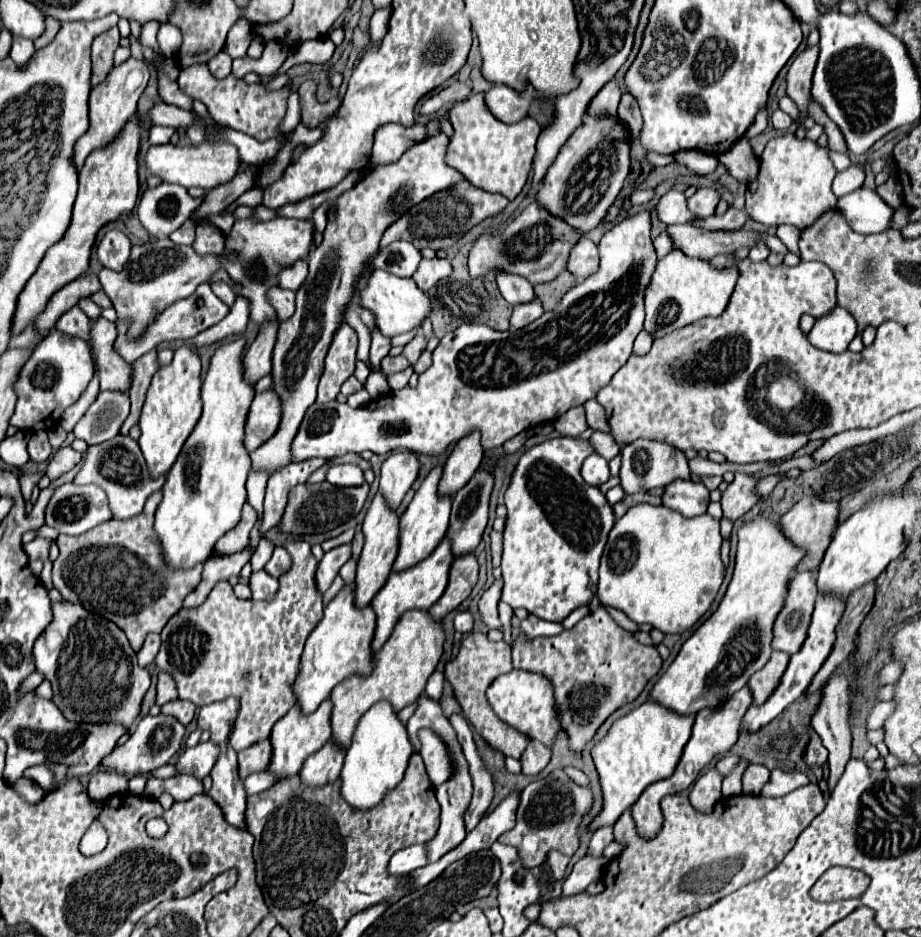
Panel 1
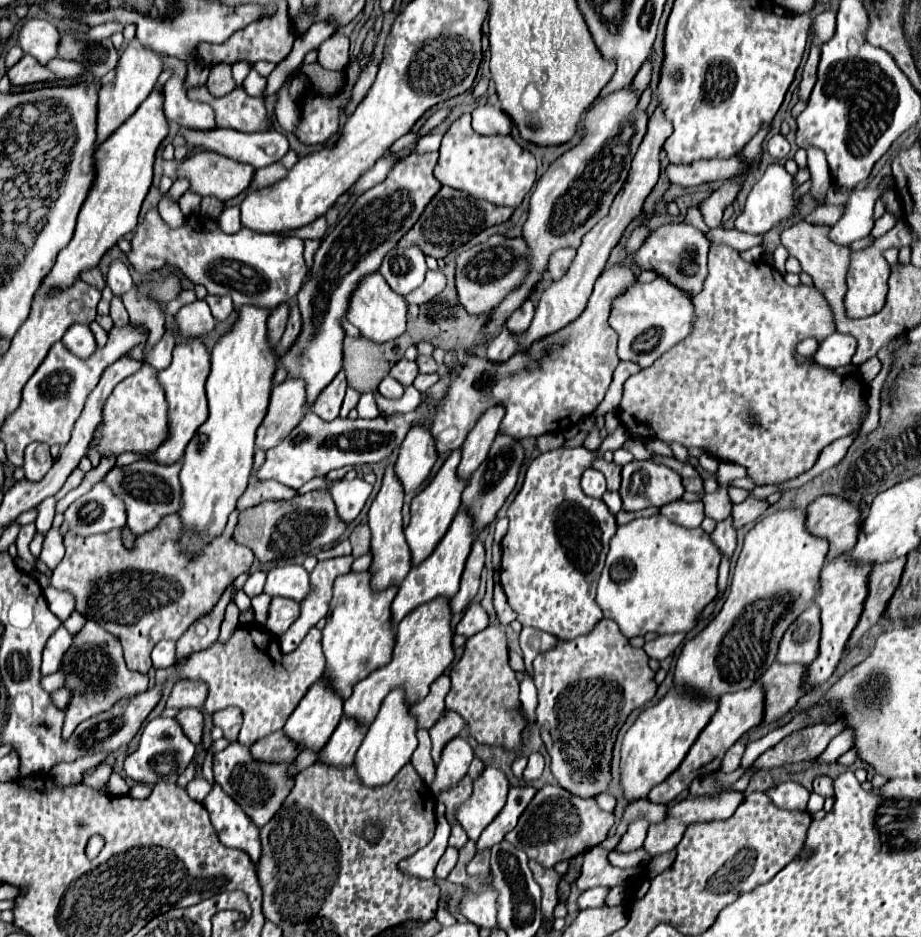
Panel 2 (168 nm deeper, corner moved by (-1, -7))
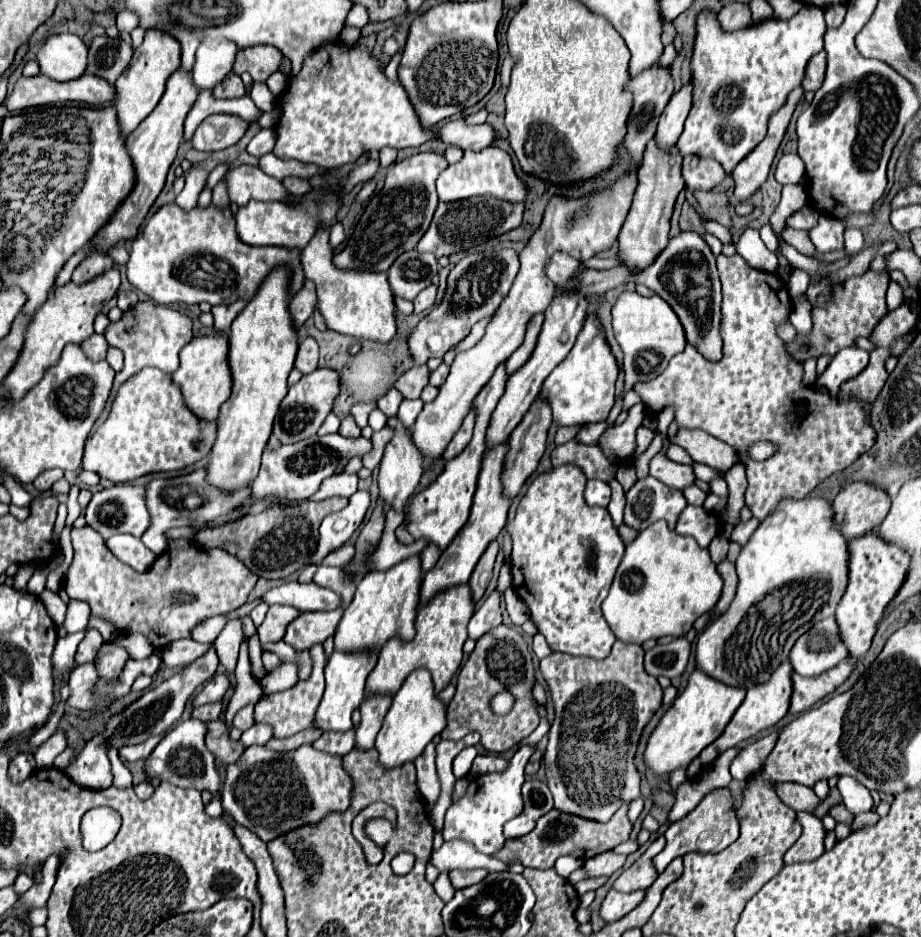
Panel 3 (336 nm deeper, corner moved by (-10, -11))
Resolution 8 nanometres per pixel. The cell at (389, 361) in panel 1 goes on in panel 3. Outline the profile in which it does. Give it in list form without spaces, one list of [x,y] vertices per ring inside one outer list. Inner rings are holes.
[[[414,365],[412,369],[408,369],[398,381],[396,381],[396,389],[406,397],[406,399],[416,399],[420,397],[422,389],[428,385],[428,367],[426,365]]]

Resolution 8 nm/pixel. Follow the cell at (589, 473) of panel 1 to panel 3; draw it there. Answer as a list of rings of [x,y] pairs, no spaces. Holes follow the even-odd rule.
[[[590,479],[586,485],[584,497],[586,497],[588,505],[606,507],[610,503],[610,485],[606,481],[600,481],[600,479]]]

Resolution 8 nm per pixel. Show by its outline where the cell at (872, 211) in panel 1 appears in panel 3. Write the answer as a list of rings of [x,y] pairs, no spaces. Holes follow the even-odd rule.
[[[822,213],[818,219],[818,225],[810,229],[810,239],[820,253],[842,249],[844,247],[844,227],[838,219]]]

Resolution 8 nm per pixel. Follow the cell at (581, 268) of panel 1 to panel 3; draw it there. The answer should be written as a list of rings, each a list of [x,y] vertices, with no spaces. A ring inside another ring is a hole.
[[[554,253],[546,273],[556,285],[566,285],[580,271],[580,261],[570,257],[568,253]]]

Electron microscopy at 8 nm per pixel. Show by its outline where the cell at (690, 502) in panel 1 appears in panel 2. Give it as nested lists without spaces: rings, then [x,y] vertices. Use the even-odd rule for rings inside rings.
[[[673,501],[671,505],[665,505],[661,513],[673,521],[675,525],[681,525],[685,529],[695,529],[703,521],[703,503],[687,503],[687,501]]]

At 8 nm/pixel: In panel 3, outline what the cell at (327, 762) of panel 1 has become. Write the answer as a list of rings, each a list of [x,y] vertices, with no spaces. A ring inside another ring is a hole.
[[[368,697],[360,705],[360,725],[356,727],[356,747],[354,749],[372,749],[374,739],[382,727],[386,711],[390,707],[390,697]]]

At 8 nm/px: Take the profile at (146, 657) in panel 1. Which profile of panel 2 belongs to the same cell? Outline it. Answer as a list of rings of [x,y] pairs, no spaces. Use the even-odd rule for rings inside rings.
[[[163,639],[163,641],[159,641],[157,645],[155,645],[155,649],[153,649],[153,653],[151,653],[151,657],[153,657],[153,667],[155,669],[163,669],[163,667],[171,667],[171,665],[175,665],[175,641],[171,641],[171,639]]]

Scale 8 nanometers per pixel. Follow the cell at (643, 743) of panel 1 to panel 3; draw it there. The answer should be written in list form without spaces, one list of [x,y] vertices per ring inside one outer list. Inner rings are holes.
[[[696,669],[690,675],[686,689],[674,699],[670,709],[666,709],[666,713],[660,717],[656,729],[650,733],[650,739],[644,751],[644,765],[656,777],[670,775],[676,769],[686,769],[690,761],[696,759],[704,747],[708,747],[714,739],[722,735],[734,711],[740,707],[744,695],[746,695],[744,689],[724,685],[708,677],[700,669]]]

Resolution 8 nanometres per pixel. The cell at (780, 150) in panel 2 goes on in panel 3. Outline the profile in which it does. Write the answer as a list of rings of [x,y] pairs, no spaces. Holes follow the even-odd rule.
[[[784,153],[776,165],[776,179],[782,185],[800,183],[804,175],[804,163],[796,153]]]

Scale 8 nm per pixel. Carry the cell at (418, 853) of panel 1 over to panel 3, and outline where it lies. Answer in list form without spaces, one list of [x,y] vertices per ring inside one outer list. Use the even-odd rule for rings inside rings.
[[[460,839],[446,841],[440,849],[432,853],[430,863],[438,871],[452,871],[452,869],[478,869],[483,868],[490,873],[508,871],[508,866],[493,857],[478,853],[470,843]]]

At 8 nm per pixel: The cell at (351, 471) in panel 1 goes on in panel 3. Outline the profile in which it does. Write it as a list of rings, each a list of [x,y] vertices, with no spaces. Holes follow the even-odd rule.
[[[356,491],[342,511],[328,515],[322,521],[318,549],[310,561],[322,563],[322,559],[332,549],[338,549],[340,545],[344,545],[352,537],[352,533],[360,527],[360,523],[364,521],[368,507],[370,507],[370,493],[368,491]]]

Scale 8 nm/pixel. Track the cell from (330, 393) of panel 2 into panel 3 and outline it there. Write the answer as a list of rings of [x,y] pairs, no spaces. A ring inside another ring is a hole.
[[[332,411],[328,417],[326,417],[326,421],[322,423],[322,427],[318,429],[318,435],[326,435],[326,433],[336,433],[338,431],[338,427],[340,427],[340,417],[336,417],[336,413]]]

